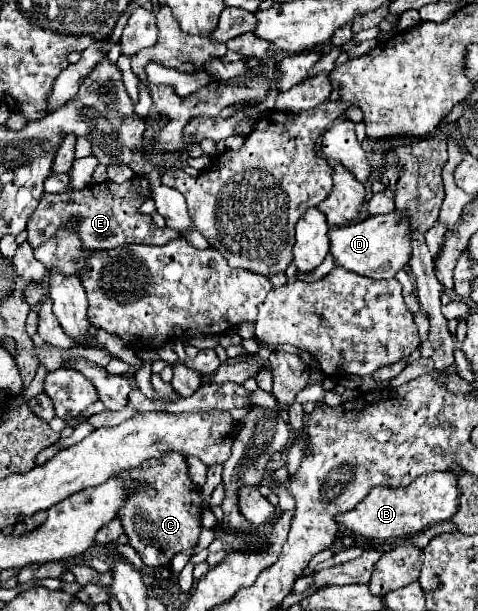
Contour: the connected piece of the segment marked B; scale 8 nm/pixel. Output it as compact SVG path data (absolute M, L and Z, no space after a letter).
M432 472L416 478L406 488L374 488L354 510L338 514L336 522L346 526L356 536L368 540L388 540L388 538L408 538L416 532L450 520L458 510L458 484L454 472Z

